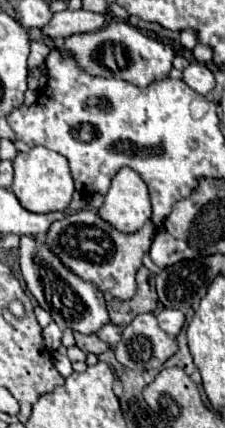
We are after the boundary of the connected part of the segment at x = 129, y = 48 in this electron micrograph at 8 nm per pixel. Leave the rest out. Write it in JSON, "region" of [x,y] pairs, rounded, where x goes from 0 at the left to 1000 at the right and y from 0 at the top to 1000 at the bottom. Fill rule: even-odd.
{"region":[[[493,51],[458,70],[422,70],[387,79],[324,79],[289,89],[271,107],[253,112],[236,107],[227,117],[316,126],[342,154],[404,178],[547,182],[600,201],[662,201],[689,187],[724,187],[751,173],[760,145],[769,145],[760,107],[733,107],[724,98],[627,79],[609,65],[591,65],[564,51]]]}

